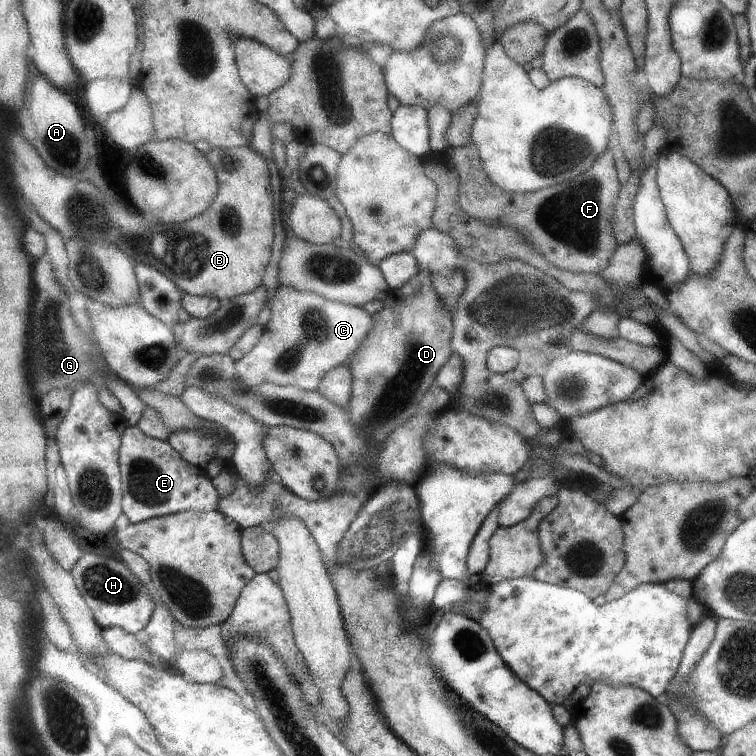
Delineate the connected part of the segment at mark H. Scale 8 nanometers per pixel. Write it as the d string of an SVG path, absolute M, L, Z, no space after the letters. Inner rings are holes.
M98 554L83 555L69 572L74 576L75 585L78 586L83 600L90 606L99 628L104 630L119 627L132 635L144 629L152 617L154 602L148 596L143 582L116 558Z

